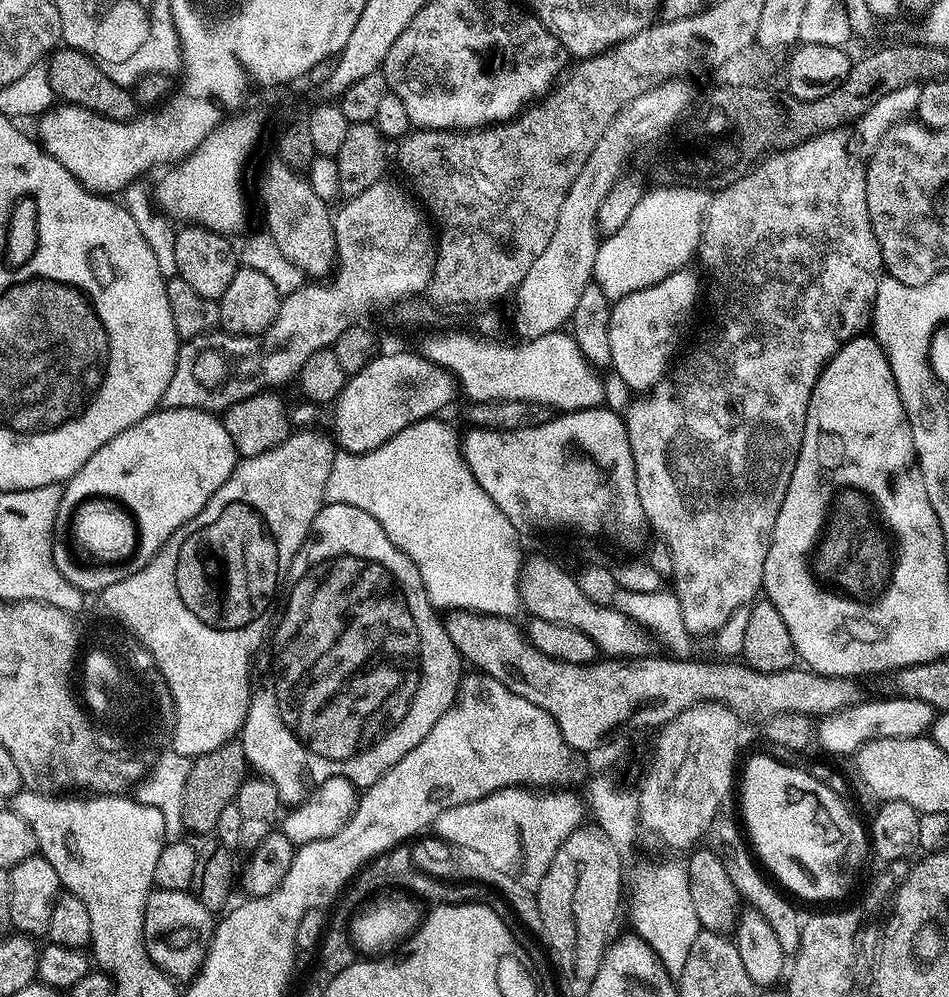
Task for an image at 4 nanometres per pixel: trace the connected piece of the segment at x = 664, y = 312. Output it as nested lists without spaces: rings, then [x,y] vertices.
[[[681,270],[662,278],[654,286],[646,286],[642,290],[634,290],[634,294],[626,294],[622,299],[615,301],[610,314],[610,358],[611,367],[632,388],[647,390],[664,375],[669,367],[668,351],[672,348],[672,339],[676,336],[676,327],[688,316],[692,303],[696,300],[696,280],[688,273]]]

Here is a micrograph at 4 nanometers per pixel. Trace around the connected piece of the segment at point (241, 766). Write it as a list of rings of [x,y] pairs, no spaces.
[[[236,738],[218,746],[218,750],[210,750],[195,757],[189,766],[189,776],[185,780],[184,792],[180,798],[183,827],[189,833],[215,833],[222,810],[234,803],[238,790],[244,785],[249,772],[250,765],[244,756],[244,745]]]

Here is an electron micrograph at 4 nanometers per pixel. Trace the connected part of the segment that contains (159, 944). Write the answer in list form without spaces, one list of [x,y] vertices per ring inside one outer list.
[[[156,888],[149,892],[146,910],[144,911],[144,951],[147,959],[152,959],[157,969],[173,981],[191,981],[192,977],[199,972],[204,965],[204,960],[208,957],[208,948],[212,944],[212,934],[214,931],[214,916],[198,902],[198,898],[193,896],[191,891],[179,892],[178,890],[166,890]]]

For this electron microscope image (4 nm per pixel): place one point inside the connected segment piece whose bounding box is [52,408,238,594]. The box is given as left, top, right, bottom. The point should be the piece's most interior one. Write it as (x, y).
(163, 469)

